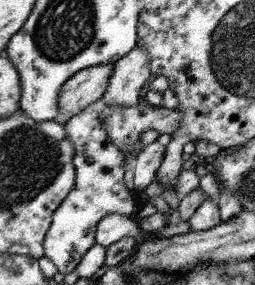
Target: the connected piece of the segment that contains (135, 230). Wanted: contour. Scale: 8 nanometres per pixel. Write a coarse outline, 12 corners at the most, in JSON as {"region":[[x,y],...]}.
{"region":[[113,213],[97,224],[95,242],[107,248],[123,237],[139,239],[139,223]]}

